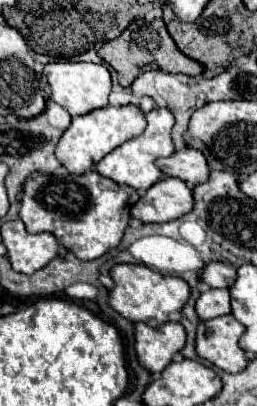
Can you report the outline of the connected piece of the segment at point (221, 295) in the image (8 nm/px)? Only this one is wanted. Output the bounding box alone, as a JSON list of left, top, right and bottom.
[197,289,231,321]

